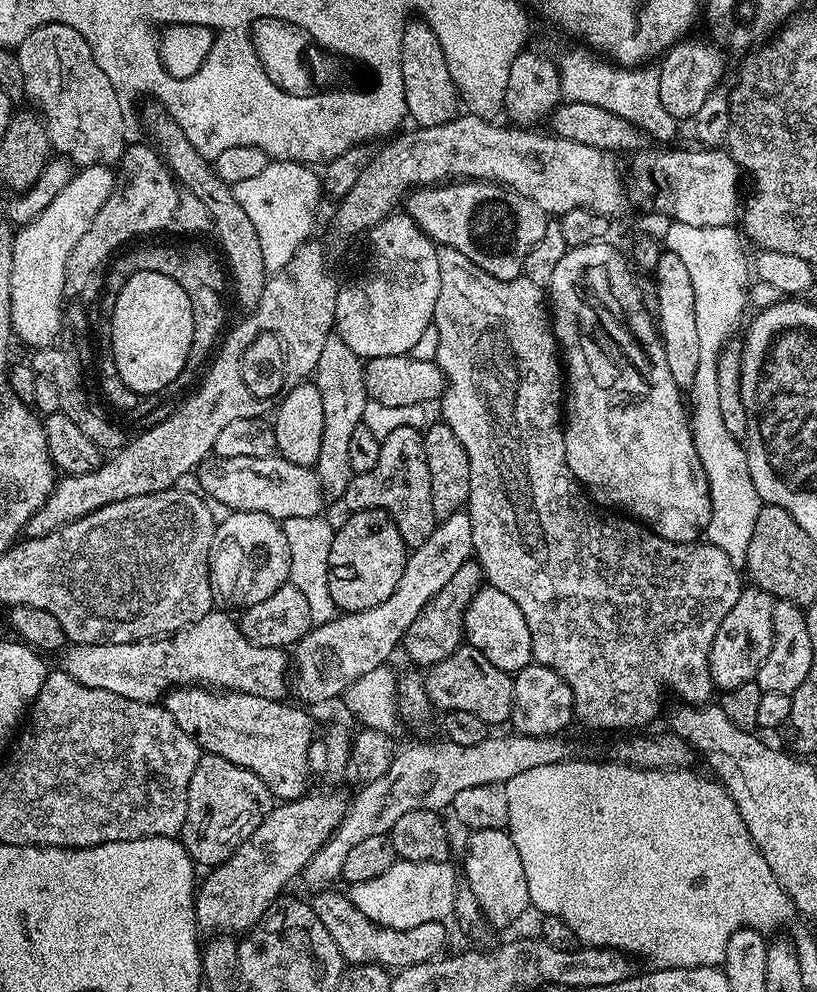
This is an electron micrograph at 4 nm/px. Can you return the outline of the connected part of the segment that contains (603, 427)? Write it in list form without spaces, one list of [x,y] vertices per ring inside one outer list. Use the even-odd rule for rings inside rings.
[[[608,242],[569,248],[554,269],[546,296],[566,369],[567,419],[562,427],[566,462],[574,478],[597,505],[627,514],[662,538],[679,544],[699,541],[712,513],[706,470],[702,470],[694,446],[690,412],[686,400],[680,397],[682,389],[675,384],[666,364],[657,321],[642,306],[636,277],[625,253],[623,256],[615,252]]]

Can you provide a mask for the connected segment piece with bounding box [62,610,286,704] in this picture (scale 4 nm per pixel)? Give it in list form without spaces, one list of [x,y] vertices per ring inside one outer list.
[[[213,610],[207,612],[196,624],[180,632],[157,636],[151,640],[135,640],[129,644],[72,644],[63,653],[62,670],[70,674],[70,678],[82,682],[82,686],[94,690],[110,690],[114,694],[122,694],[122,698],[143,704],[157,703],[177,686],[203,686],[213,690],[254,694],[258,698],[281,699],[285,695],[285,649],[263,648],[250,643],[240,632],[239,623],[228,616],[231,615],[227,611]]]

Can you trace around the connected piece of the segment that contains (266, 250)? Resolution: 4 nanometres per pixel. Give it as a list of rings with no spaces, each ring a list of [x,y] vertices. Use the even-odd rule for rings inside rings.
[[[272,160],[266,170],[262,170],[262,174],[232,185],[234,198],[238,198],[238,206],[246,210],[258,234],[258,242],[262,242],[262,258],[269,274],[282,270],[282,266],[286,266],[286,262],[290,262],[290,258],[294,258],[297,250],[313,235],[312,227],[316,224],[316,211],[320,208],[320,196],[322,197],[322,180],[317,173],[315,176],[312,172],[315,171],[306,164]]]

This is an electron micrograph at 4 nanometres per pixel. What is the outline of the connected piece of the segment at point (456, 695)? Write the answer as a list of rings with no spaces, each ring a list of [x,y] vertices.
[[[462,646],[454,650],[450,658],[442,658],[442,662],[432,665],[426,672],[426,687],[431,707],[441,708],[441,713],[466,710],[467,713],[476,714],[487,726],[507,725],[512,719],[512,676],[498,670],[498,666],[494,666],[494,662],[490,662],[490,658],[486,658],[477,648]]]

